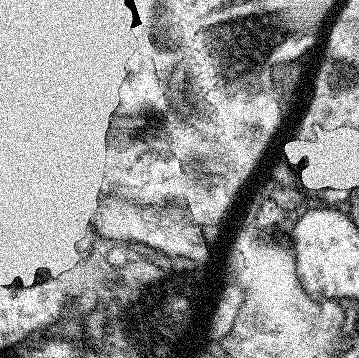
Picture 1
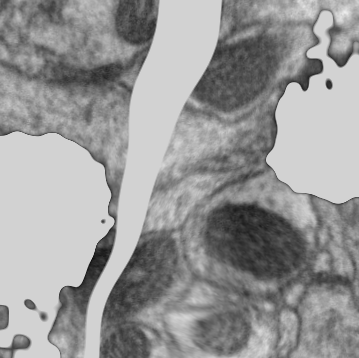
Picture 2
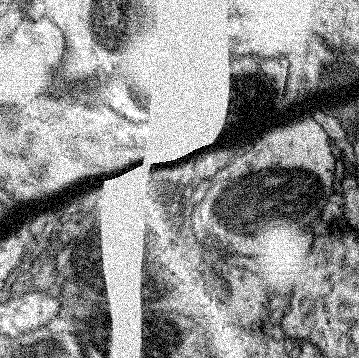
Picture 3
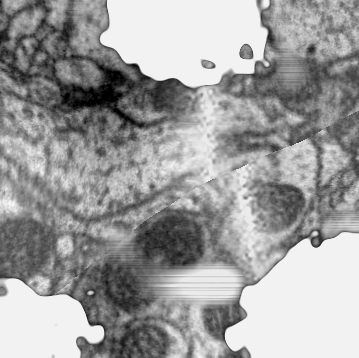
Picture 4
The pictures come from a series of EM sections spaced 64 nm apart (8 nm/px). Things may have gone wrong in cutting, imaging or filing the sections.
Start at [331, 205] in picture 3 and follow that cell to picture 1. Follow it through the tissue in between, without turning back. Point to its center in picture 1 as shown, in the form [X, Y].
[268, 215]

